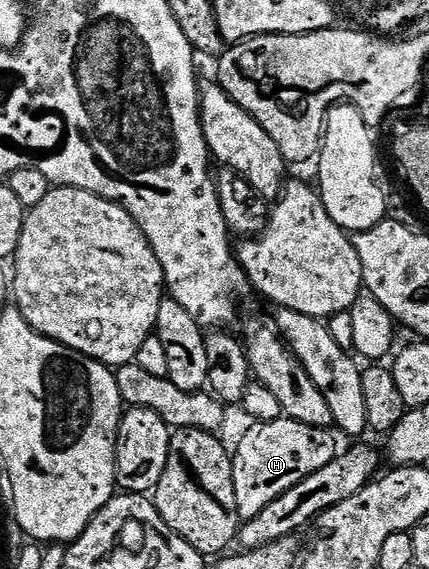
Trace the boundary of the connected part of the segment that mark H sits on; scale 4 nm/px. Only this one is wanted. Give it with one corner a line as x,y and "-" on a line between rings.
284,416
274,422
263,422
252,427
241,438
233,454
233,479
242,519
253,519
269,504
279,500
295,484
307,476
327,468
339,453
334,431
324,426
312,426
296,422

